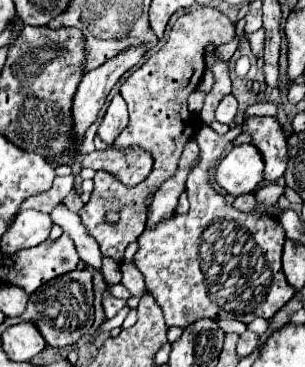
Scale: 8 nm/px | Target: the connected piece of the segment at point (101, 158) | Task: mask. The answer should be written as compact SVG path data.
M109 146L103 152L85 154L81 158L81 166L93 168L93 170L107 170L107 172L119 176L119 180L123 184L135 186L137 182L141 182L149 174L149 170L153 166L153 160L143 150L121 152L113 146Z

